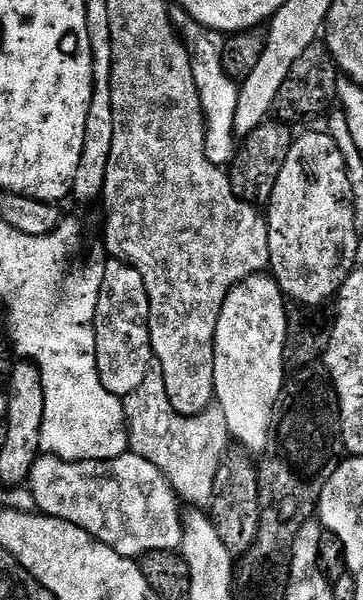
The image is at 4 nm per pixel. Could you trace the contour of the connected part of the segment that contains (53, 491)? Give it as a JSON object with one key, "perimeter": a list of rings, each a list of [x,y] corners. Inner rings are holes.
{"perimeter":[[[126,453],[114,459],[103,461],[63,461],[53,455],[37,457],[29,471],[27,488],[34,497],[36,510],[42,515],[67,521],[83,529],[92,539],[98,539],[124,559],[136,560],[152,551],[176,552],[180,548],[183,526],[181,527],[182,504],[164,474],[142,456]]]}

